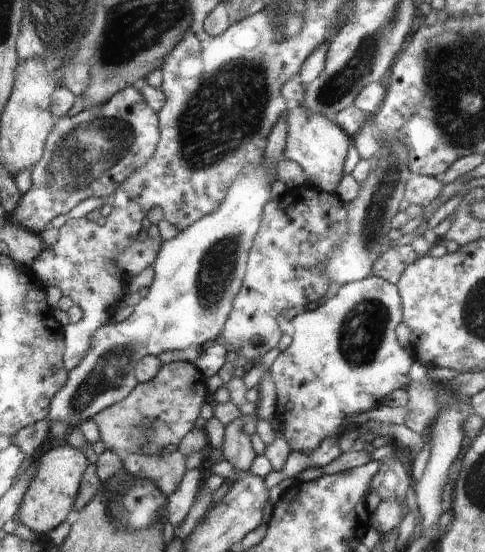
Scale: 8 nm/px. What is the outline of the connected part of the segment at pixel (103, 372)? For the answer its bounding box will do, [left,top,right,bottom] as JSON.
[50,166,277,429]

